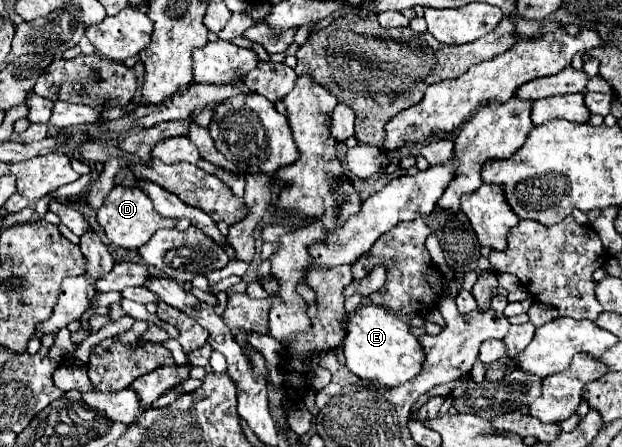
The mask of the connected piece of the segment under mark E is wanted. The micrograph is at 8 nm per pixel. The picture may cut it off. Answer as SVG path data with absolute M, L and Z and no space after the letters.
M360 304L352 312L344 314L342 326L346 330L346 336L342 340L346 366L352 374L376 380L384 386L398 386L414 378L422 370L424 350L418 338L410 334L410 326L402 318L388 312L386 308L374 304Z

